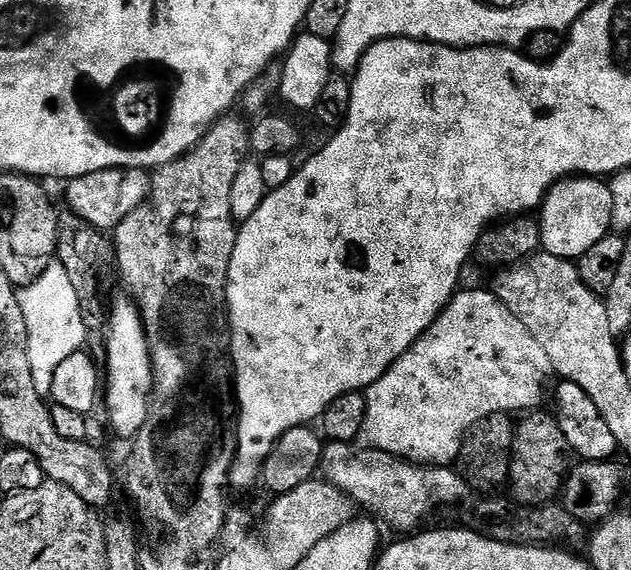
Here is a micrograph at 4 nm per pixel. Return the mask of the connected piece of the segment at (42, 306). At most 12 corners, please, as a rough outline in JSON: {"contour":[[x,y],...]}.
{"contour":[[54,260],[19,291],[34,388],[51,395],[58,364],[90,331]]}

